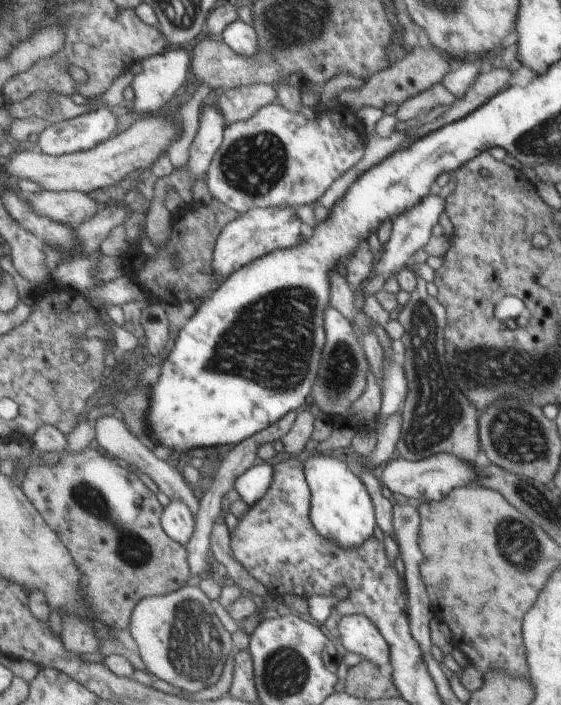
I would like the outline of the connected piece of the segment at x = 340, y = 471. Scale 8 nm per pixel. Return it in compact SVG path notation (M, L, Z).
M316 453L303 464L303 473L310 492L311 526L319 536L339 544L339 548L359 548L369 536L373 536L375 522L373 508L366 486L347 468L347 464L335 456Z

